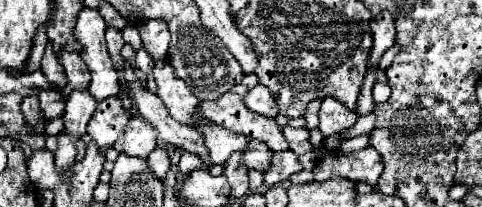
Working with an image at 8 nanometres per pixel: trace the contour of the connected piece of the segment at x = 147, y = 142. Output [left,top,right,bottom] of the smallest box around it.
[115,118,157,158]

